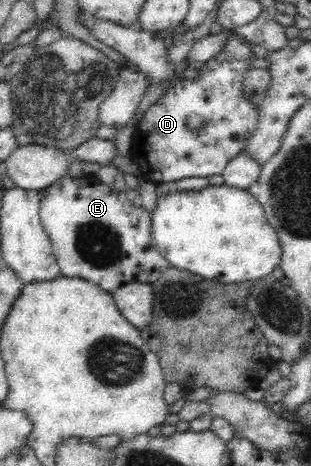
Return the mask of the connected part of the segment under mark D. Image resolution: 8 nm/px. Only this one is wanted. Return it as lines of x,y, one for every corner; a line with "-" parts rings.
232,31
224,45
218,55
203,63
204,67
198,70
198,77
178,78
170,89
165,89
157,101
140,114
133,133
130,155
138,164
140,173
155,185
160,182
180,181
186,177
222,174
229,161
245,151
248,139
252,137
254,129
258,129
258,108
243,92
245,73
254,69
251,68
251,62
256,59
252,49
254,43

